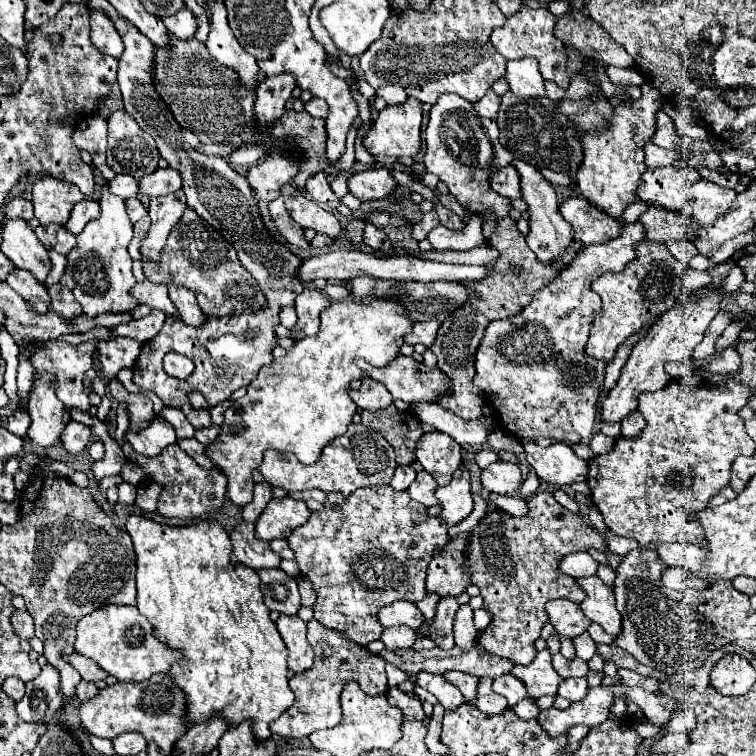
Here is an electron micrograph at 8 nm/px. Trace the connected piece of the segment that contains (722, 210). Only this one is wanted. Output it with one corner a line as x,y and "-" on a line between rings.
700,179
692,185
690,209
692,217
703,227
713,223
730,209
730,203
736,198
734,189
720,187
708,179

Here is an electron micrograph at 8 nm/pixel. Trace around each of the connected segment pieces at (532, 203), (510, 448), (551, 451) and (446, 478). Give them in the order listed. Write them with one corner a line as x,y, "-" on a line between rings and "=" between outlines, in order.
514,161
512,165
516,167
516,171
522,177
522,199
528,203
528,213
530,213
530,233
526,235
526,243
532,247
532,251
538,255
538,259
542,263
550,263
552,259
562,255
566,251
566,247
570,245
570,241
572,241
570,223
566,223
562,219
562,215
558,215
556,191
542,177
542,173
524,161
=
500,429
490,435
488,445
496,451
506,451
506,453
514,453
514,455
522,453
522,443
516,437
512,437
510,433
504,433
=
554,443
550,447
524,445
524,455
540,481
558,487
570,485
574,481
586,481
588,463
576,457
566,443
=
434,431
424,433
418,447
416,447
416,459
422,463
422,467
436,479
440,487
450,483
452,473
462,465
462,453
460,445
448,437
446,433

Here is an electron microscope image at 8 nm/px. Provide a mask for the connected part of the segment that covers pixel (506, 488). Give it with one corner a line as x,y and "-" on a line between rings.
496,461
482,471
482,485
486,491
512,495
520,483
522,483
522,471
518,463
512,461

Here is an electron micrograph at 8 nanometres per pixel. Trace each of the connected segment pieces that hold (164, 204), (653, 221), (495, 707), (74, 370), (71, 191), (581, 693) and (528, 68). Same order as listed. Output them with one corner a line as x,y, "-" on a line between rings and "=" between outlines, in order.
182,191
150,199
148,215
152,219
152,225
140,247
140,255
144,259
158,263
160,251
166,245
166,239
168,239
172,227
180,221
184,209
186,209
186,197
=
648,207
648,211
642,213
638,221
642,223
648,241
664,243
668,239
686,239
688,233
688,227
678,215
660,207
=
486,677
478,681
478,699
474,699
472,705
486,715
496,715
508,707
506,699
492,691
492,679
486,679
=
52,339
52,341
44,341
44,347
32,355
32,365
38,373
52,373
56,377
56,383
58,383
56,395
66,405
66,411
72,411
72,409
80,409
84,413
90,411
90,399
84,393
82,379
84,379
84,373
88,369
92,369
92,365
94,365
96,343
98,341
88,341
88,343
82,343
78,347
72,347
60,339
=
42,177
32,185
34,217
42,225
48,225
48,223
66,225
66,221
70,219
72,207
82,199
84,195
78,191
76,185
54,177
=
570,677
570,679
564,679
558,687
558,695
560,697
566,697
570,701
582,701
586,697
586,691
588,691
588,683
586,683
586,677
=
526,57
508,61
506,81
510,91
516,97
542,97
544,95
544,79
538,71
538,61

